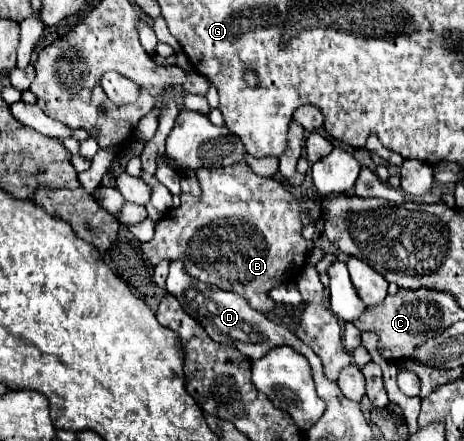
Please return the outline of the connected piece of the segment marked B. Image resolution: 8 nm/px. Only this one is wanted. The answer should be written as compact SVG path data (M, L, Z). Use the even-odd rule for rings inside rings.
M239 163L239 165L233 165L233 167L227 167L227 169L201 169L197 171L197 179L201 183L201 189L203 189L203 199L195 199L193 195L181 195L181 205L177 209L171 209L169 213L165 213L165 217L155 225L155 237L147 243L141 243L141 253L149 259L149 263L155 267L159 261L167 259L167 261L183 261L185 265L185 273L191 275L193 279L201 279L203 283L211 283L223 291L231 291L231 293L237 293L241 297L247 299L247 303L255 309L255 311L261 311L261 313L269 313L275 309L275 303L269 299L267 291L273 289L273 287L279 287L283 281L291 281L295 277L301 275L301 269L305 267L305 259L307 259L307 253L309 253L309 247L313 247L311 241L303 239L301 235L301 207L299 207L299 201L293 199L279 181L271 179L271 177L259 177L255 175L247 163Z

